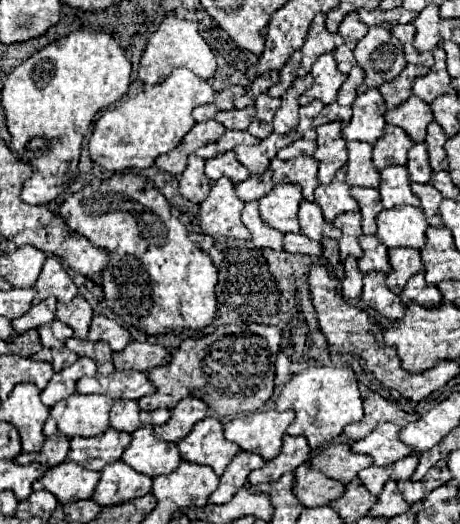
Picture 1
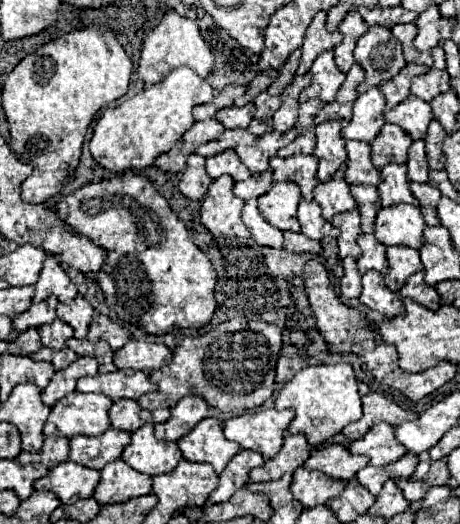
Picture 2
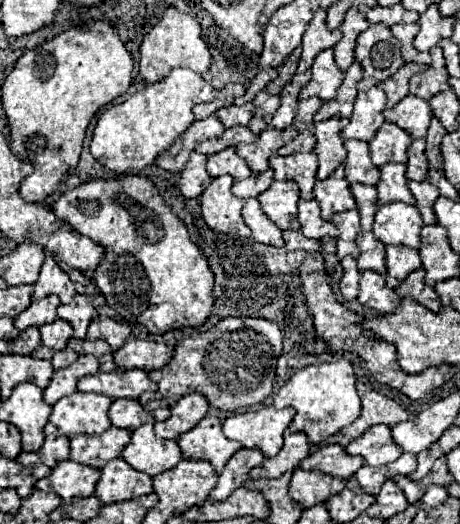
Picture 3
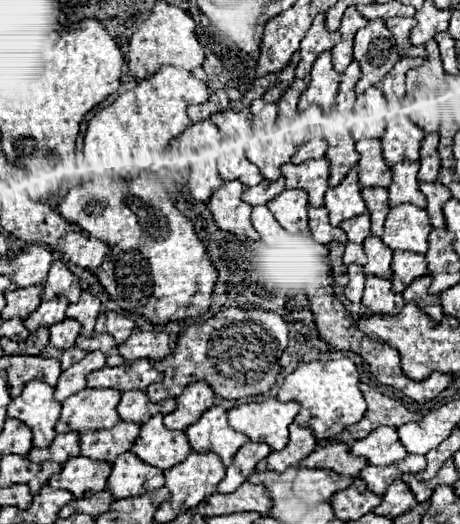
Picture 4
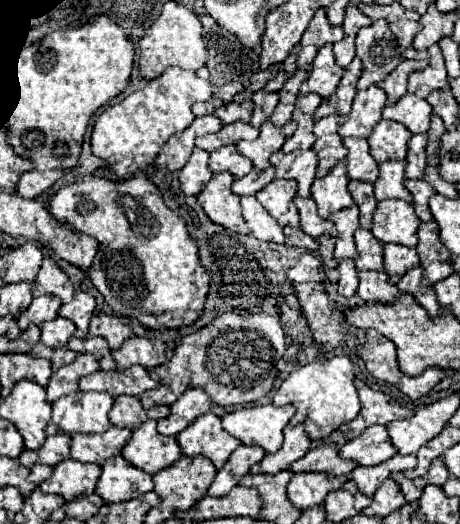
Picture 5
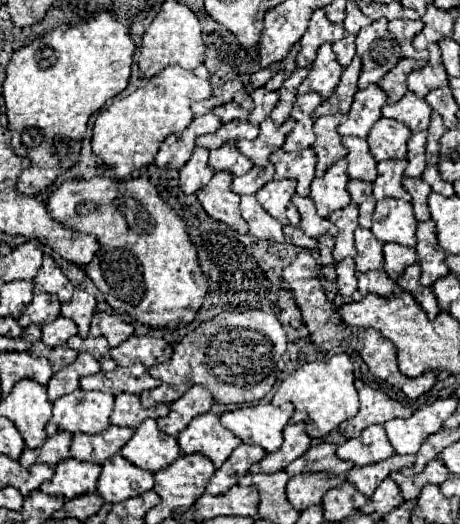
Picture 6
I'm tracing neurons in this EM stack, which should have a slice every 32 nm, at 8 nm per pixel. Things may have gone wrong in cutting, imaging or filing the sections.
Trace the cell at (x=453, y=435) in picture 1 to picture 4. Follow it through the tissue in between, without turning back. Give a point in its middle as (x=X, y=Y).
(x=459, y=438)

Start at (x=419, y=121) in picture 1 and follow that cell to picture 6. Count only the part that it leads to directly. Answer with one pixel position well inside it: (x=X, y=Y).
(x=412, y=111)

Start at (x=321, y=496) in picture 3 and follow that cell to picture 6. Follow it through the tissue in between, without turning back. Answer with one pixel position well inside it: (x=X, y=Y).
(x=305, y=490)

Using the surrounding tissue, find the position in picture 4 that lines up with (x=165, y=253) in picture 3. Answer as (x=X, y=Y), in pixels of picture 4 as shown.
(x=171, y=251)

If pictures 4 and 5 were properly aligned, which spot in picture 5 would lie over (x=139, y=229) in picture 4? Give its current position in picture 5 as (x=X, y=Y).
(x=131, y=229)

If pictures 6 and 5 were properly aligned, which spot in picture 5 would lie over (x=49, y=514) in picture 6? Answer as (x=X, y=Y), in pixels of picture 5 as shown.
(x=49, y=514)

